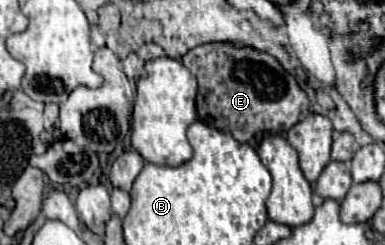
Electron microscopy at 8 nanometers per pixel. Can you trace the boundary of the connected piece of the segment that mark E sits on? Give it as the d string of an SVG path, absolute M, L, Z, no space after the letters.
M202 44L182 56L182 64L198 80L196 110L198 118L222 132L250 142L262 134L286 134L292 124L308 116L310 100L280 62L252 48L234 48L232 44Z

